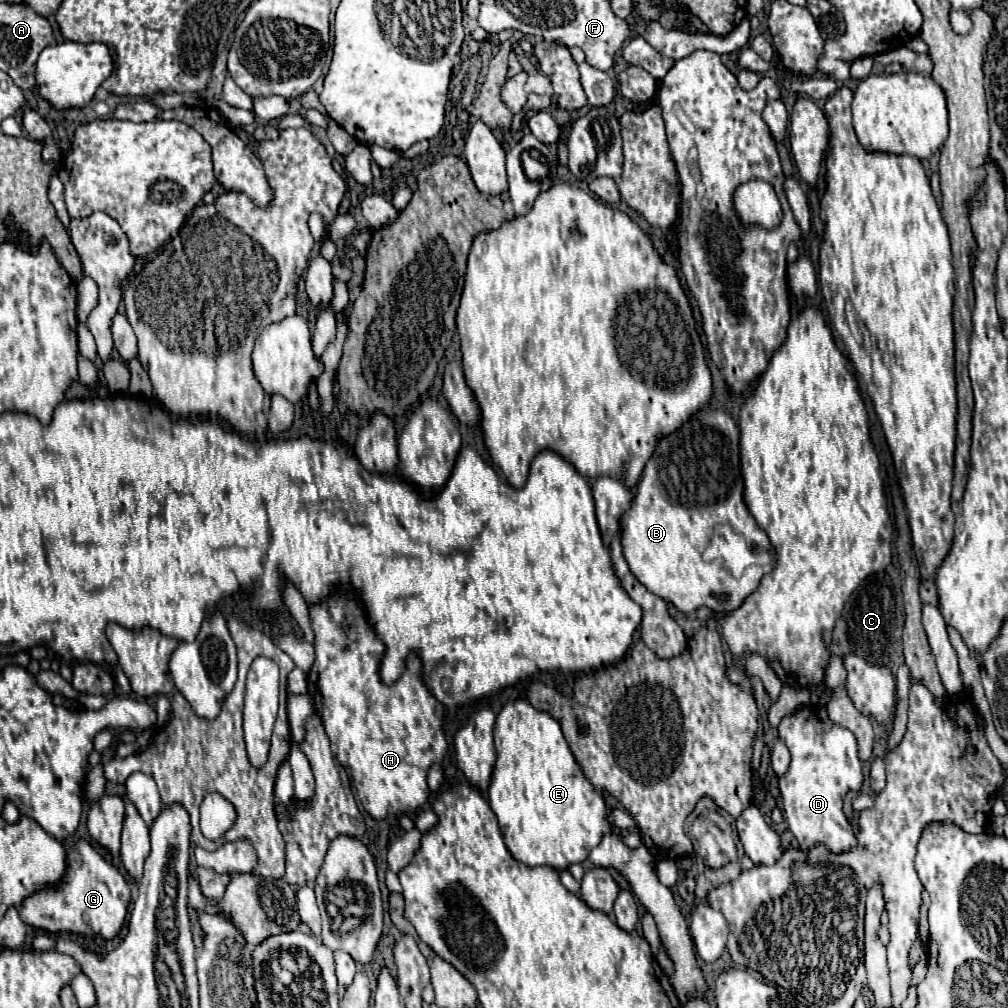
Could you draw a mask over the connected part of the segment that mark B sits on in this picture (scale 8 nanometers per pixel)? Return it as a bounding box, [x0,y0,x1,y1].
[622,406,770,614]

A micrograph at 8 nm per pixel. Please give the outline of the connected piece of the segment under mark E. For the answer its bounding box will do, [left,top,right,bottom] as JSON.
[488,699,610,870]

